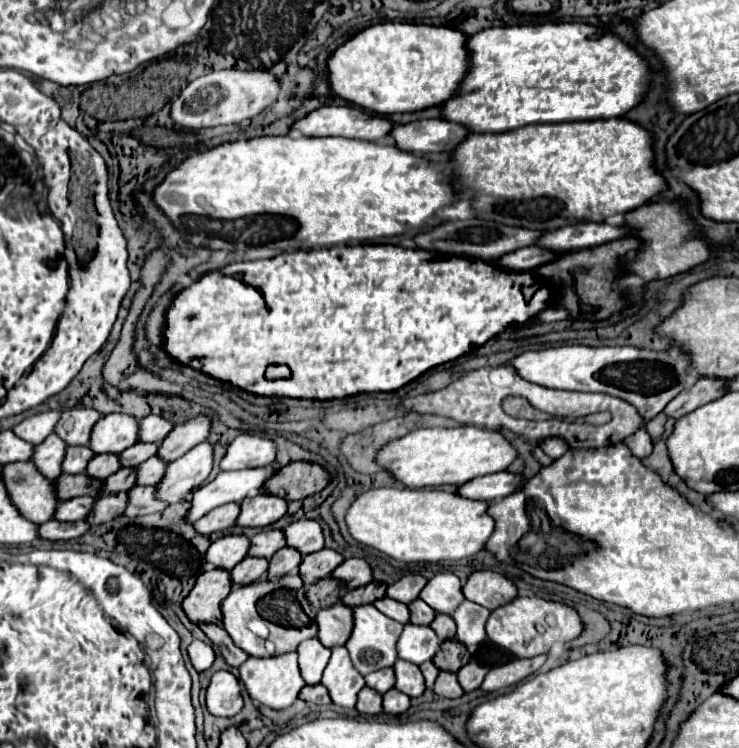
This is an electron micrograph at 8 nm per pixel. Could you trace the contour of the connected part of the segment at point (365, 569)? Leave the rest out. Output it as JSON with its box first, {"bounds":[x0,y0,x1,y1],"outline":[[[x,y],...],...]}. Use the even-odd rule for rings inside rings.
{"bounds":[332,559,372,589],"outline":[[[346,559],[332,571],[332,577],[342,581],[346,589],[356,589],[372,581],[370,567],[364,559]]]}

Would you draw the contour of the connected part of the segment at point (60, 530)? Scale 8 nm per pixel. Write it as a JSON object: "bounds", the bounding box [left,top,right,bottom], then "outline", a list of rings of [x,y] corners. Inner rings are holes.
{"bounds":[38,519,90,541],"outline":[[[52,519],[50,523],[38,525],[38,537],[48,539],[48,541],[68,541],[68,539],[76,539],[76,537],[84,535],[88,529],[90,529],[90,525],[86,521],[60,523],[60,521]]]}

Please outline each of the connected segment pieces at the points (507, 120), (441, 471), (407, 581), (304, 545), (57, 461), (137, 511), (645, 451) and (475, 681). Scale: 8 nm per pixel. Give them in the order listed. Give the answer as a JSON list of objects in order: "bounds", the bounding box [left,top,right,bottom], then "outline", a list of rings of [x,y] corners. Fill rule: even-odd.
[{"bounds":[440,23,650,133],"outline":[[[544,23],[544,25],[516,25],[516,27],[492,27],[484,29],[476,35],[470,35],[466,41],[466,47],[470,49],[470,71],[466,71],[466,79],[462,81],[462,87],[458,89],[458,95],[454,99],[448,99],[440,105],[440,117],[450,123],[464,125],[470,133],[504,133],[512,129],[520,129],[522,125],[530,123],[564,123],[564,121],[586,121],[586,119],[612,119],[622,117],[626,111],[630,111],[642,95],[648,91],[650,85],[650,69],[648,63],[632,49],[628,47],[620,37],[596,29],[586,23]]]},{"bounds":[374,427,516,489],"outline":[[[454,427],[454,429],[416,429],[398,437],[376,451],[374,461],[388,471],[398,483],[420,489],[440,485],[460,485],[474,477],[506,471],[516,459],[516,449],[498,431],[484,431],[480,427]]]},{"bounds":[386,573,426,605],"outline":[[[410,573],[410,575],[404,575],[400,581],[392,583],[392,585],[388,587],[386,595],[388,595],[390,599],[396,599],[396,601],[408,605],[408,603],[412,603],[412,601],[418,599],[418,595],[420,595],[420,591],[422,591],[424,585],[426,585],[426,579],[424,579],[422,575]]]},{"bounds":[284,519,324,555],"outline":[[[300,519],[290,523],[284,529],[284,539],[286,539],[286,545],[296,549],[300,555],[308,555],[324,547],[324,537],[318,521]]]},{"bounds":[30,433,66,479],"outline":[[[52,433],[48,435],[38,447],[34,447],[34,459],[30,459],[38,471],[42,471],[42,475],[46,475],[46,479],[56,479],[62,469],[62,457],[66,451],[66,443],[62,443],[62,439]]]},{"bounds":[122,485,166,517],"outline":[[[134,485],[128,493],[128,505],[126,505],[126,511],[122,515],[140,517],[140,515],[162,511],[162,509],[166,509],[166,503],[162,503],[154,497],[154,487]]]},{"bounds":[624,427,652,459],"outline":[[[642,427],[638,431],[634,431],[634,435],[630,435],[624,443],[630,447],[632,455],[638,457],[638,459],[648,457],[650,451],[652,451],[652,439],[650,439],[650,435]]]},{"bounds":[456,661,488,691],"outline":[[[470,661],[470,663],[464,665],[462,671],[458,671],[456,675],[458,675],[458,681],[460,681],[460,685],[462,685],[464,691],[476,691],[476,689],[480,689],[482,679],[486,677],[486,673],[488,673],[486,667]]]}]

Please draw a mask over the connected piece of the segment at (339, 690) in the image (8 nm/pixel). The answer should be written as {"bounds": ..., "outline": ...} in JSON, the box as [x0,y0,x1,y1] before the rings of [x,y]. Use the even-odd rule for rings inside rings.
{"bounds":[322,647,364,709],"outline":[[[334,647],[328,667],[324,669],[322,685],[328,689],[332,703],[352,709],[356,695],[364,687],[364,677],[354,669],[346,647]]]}

